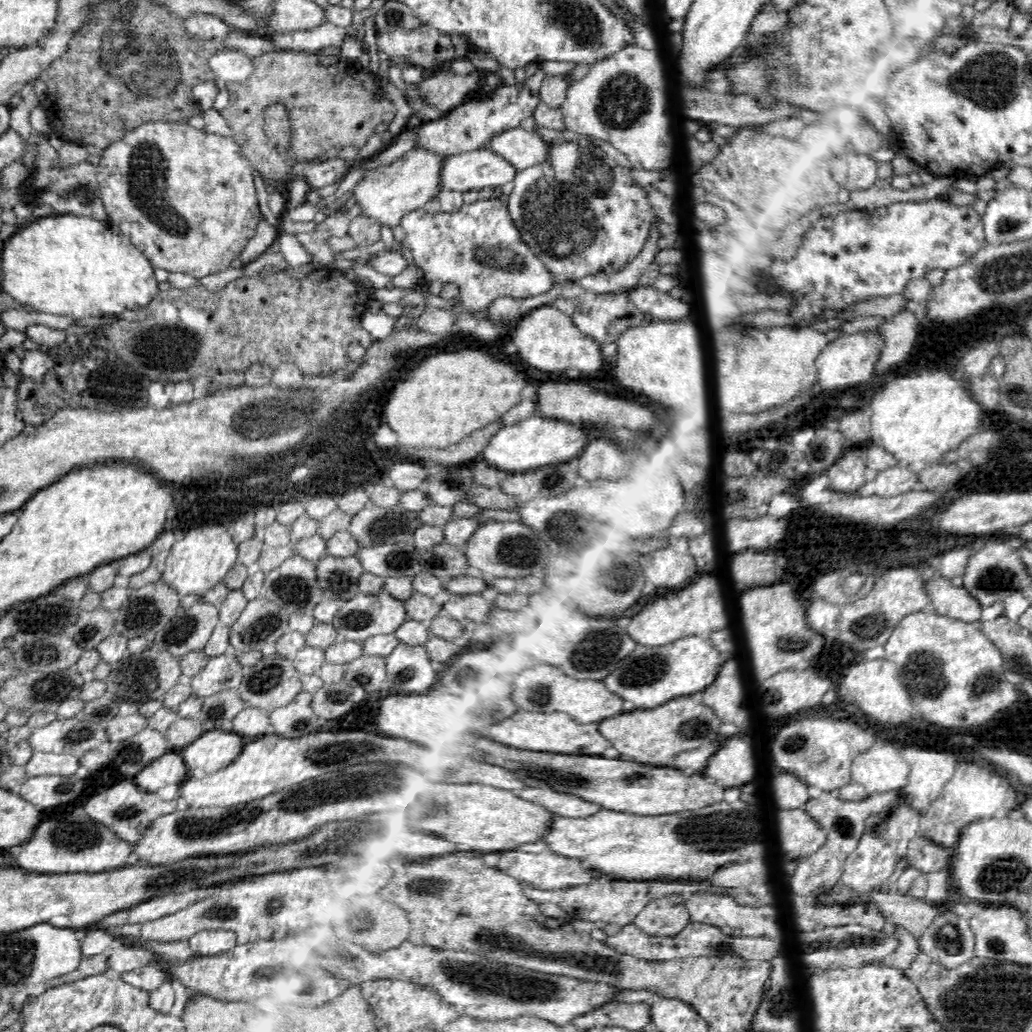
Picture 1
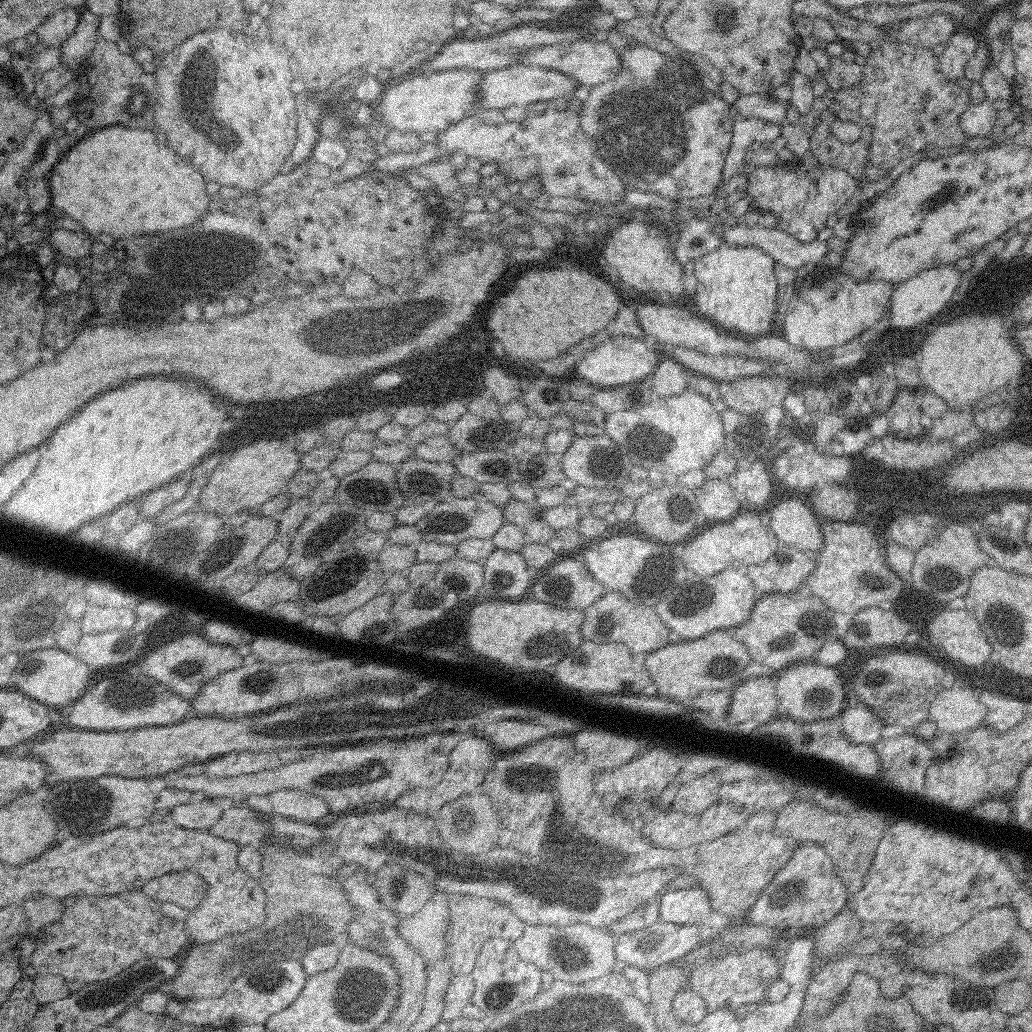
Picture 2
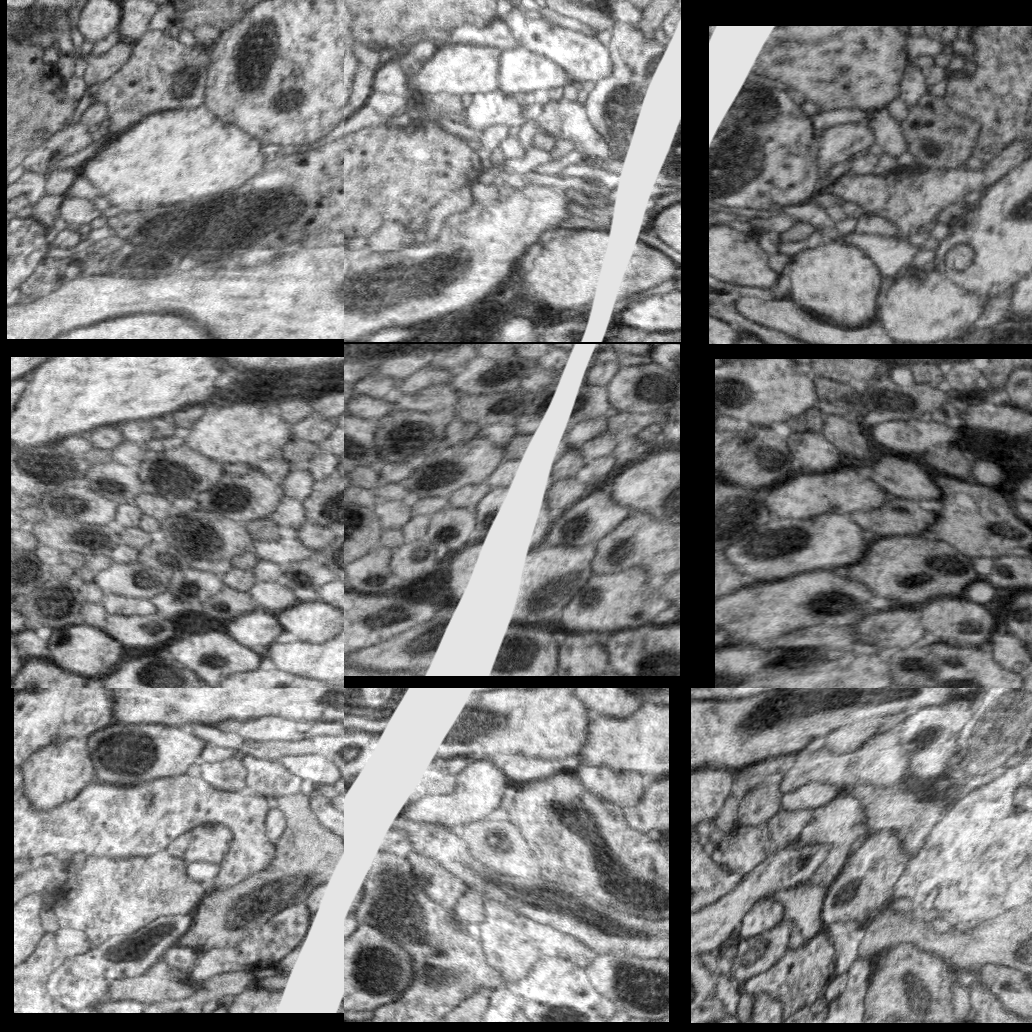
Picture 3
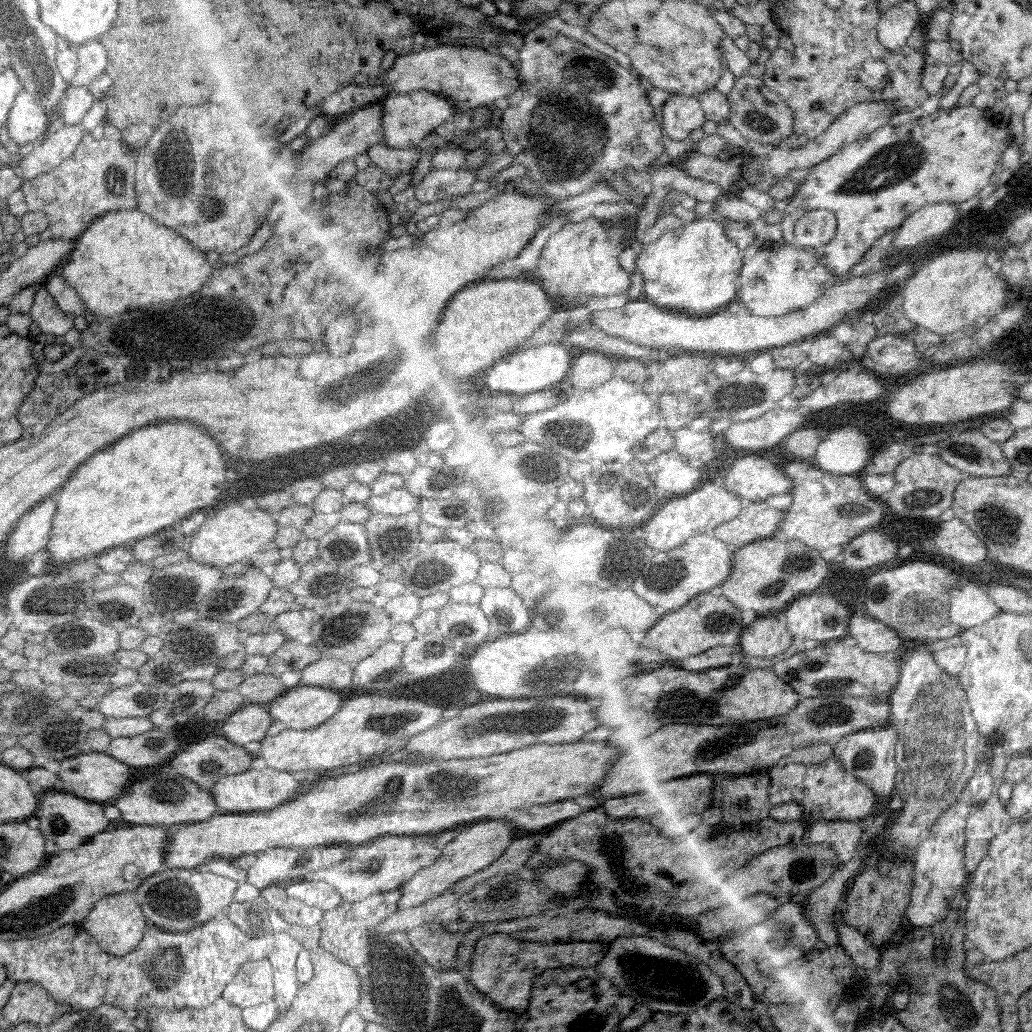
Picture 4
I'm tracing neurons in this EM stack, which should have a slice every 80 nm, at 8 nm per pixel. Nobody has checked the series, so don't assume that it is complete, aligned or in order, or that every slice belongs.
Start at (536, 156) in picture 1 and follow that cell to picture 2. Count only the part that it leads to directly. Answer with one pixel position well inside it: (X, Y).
(590, 63)

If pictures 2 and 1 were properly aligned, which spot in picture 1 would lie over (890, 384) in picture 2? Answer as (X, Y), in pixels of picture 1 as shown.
(833, 437)

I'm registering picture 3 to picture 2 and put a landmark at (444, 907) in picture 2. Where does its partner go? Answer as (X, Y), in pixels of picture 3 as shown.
(489, 920)

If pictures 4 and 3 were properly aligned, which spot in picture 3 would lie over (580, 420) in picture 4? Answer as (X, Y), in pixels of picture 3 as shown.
(734, 377)

